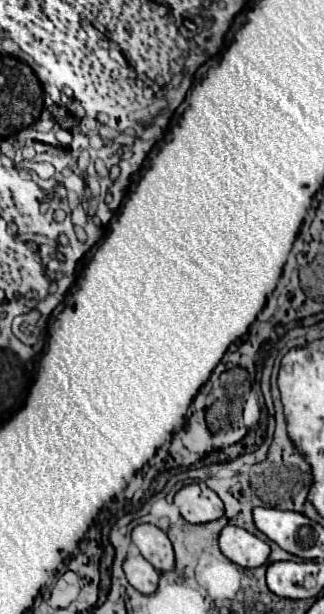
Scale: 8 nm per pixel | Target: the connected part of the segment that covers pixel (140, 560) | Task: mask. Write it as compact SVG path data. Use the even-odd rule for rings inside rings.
M130 555L124 561L124 569L126 569L126 577L128 577L130 585L136 591L140 591L144 595L152 595L158 589L160 573L142 555Z

